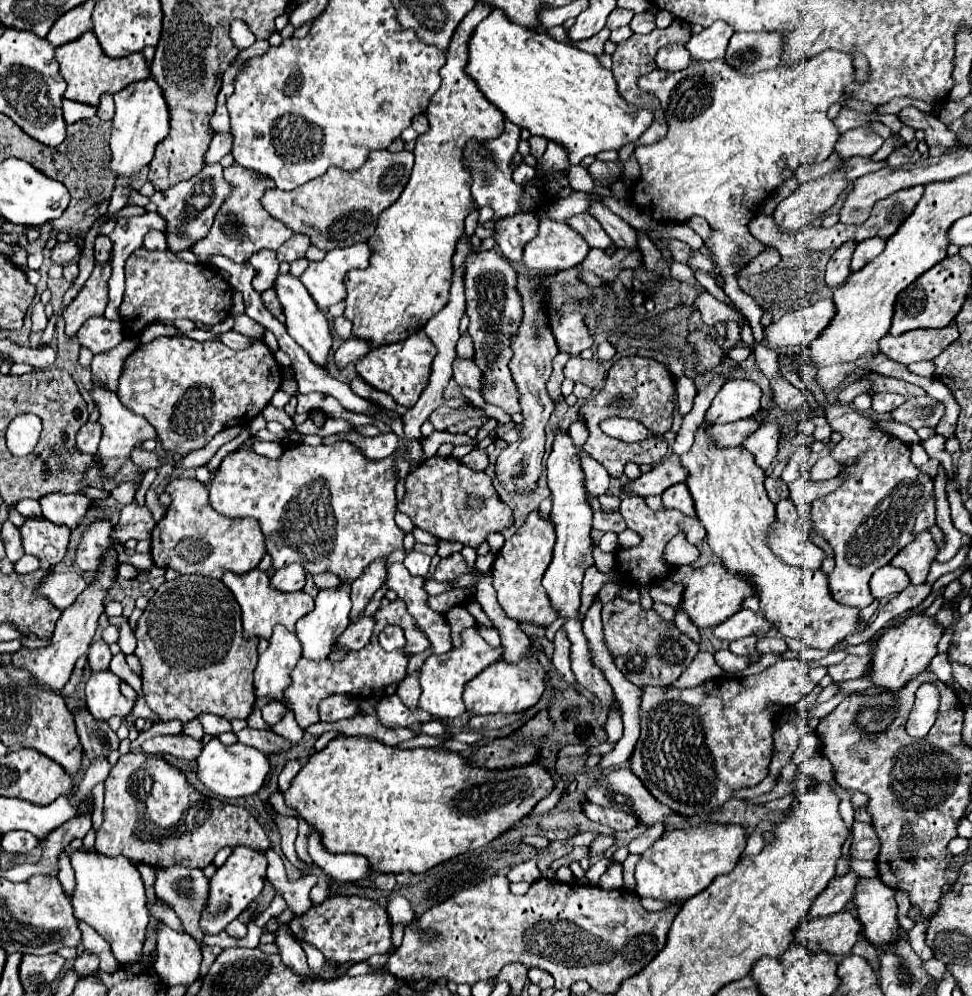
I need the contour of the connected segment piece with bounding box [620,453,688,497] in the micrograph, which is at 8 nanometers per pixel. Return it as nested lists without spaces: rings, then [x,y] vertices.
[[[670,453],[658,465],[654,465],[650,473],[644,473],[642,477],[628,481],[620,489],[626,493],[640,495],[640,497],[662,495],[668,487],[672,487],[676,483],[684,483],[684,479],[688,479],[688,471],[682,467],[680,457]]]

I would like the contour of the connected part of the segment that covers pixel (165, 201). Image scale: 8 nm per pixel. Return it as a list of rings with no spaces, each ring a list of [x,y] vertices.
[[[206,165],[198,175],[194,175],[188,181],[182,181],[166,191],[156,191],[154,195],[150,195],[150,201],[156,203],[158,207],[158,215],[162,215],[164,223],[166,223],[166,241],[168,241],[168,249],[172,253],[180,253],[180,251],[190,251],[198,241],[202,241],[214,221],[216,211],[220,209],[220,205],[224,203],[224,199],[230,195],[230,185],[224,181],[222,177],[222,165]]]

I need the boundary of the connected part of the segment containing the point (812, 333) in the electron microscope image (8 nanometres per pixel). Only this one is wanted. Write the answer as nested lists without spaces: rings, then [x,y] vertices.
[[[822,299],[806,309],[792,311],[784,315],[780,321],[772,321],[772,325],[764,331],[764,343],[770,349],[804,349],[822,333],[830,319],[834,317],[834,301]]]

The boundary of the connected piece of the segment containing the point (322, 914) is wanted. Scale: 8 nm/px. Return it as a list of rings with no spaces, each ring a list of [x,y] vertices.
[[[330,897],[322,905],[314,905],[304,917],[290,921],[290,925],[298,939],[312,943],[326,959],[334,959],[338,965],[346,961],[364,961],[372,955],[384,955],[392,947],[392,927],[386,909],[364,897]]]

